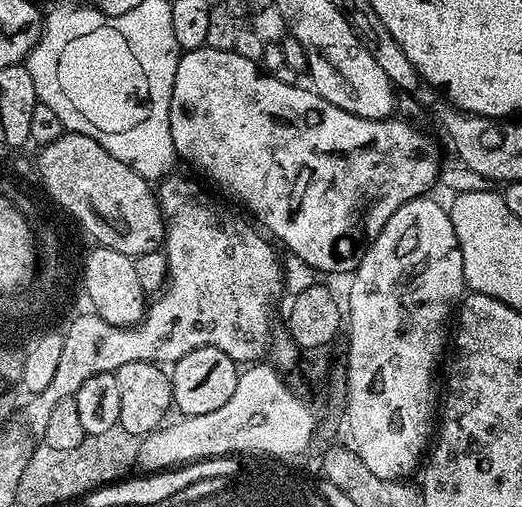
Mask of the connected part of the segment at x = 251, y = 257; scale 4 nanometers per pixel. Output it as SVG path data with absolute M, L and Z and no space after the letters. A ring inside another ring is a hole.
M169 175L158 184L160 212L166 221L162 245L162 251L168 257L166 287L153 299L157 299L153 304L151 301L147 305L144 319L130 328L116 328L95 314L74 317L68 329L62 332L64 341L58 371L54 373L50 386L42 390L48 404L58 406L58 402L73 399L86 378L94 378L94 374L116 373L118 366L126 366L126 362L175 362L195 348L217 348L237 362L256 362L267 353L274 328L272 296L279 294L280 283L284 280L277 245L267 235L259 236L246 221L235 220L230 213L211 208L196 193L190 181L176 175Z

